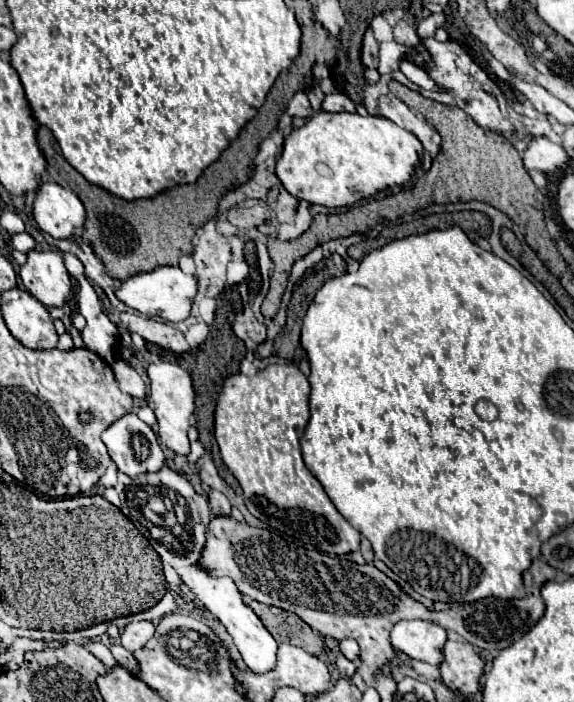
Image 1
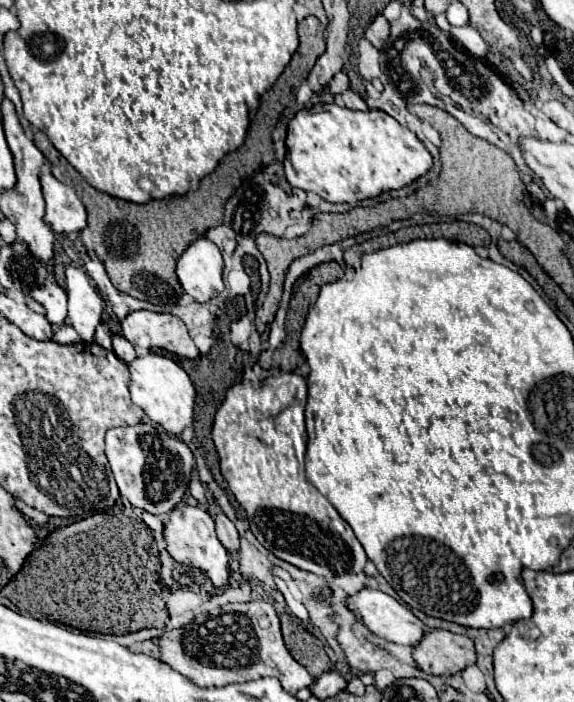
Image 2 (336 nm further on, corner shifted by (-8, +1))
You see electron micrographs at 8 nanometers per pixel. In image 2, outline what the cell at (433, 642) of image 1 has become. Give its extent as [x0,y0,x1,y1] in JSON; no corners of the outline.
[348,588,426,646]

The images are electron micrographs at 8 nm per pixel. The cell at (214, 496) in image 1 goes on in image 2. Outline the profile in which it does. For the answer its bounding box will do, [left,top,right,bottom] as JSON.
[216,512,238,552]

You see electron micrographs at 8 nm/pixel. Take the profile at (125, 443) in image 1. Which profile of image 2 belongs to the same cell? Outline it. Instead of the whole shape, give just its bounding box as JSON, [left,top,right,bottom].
[106,422,194,514]

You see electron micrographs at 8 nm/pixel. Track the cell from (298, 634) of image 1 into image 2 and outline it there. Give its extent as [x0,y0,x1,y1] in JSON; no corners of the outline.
[280,614,332,678]

